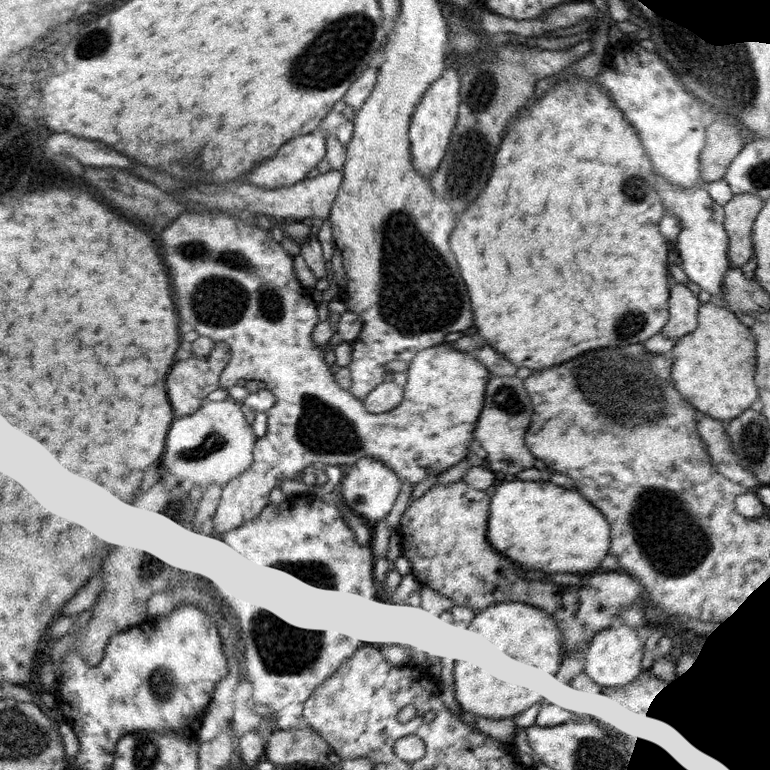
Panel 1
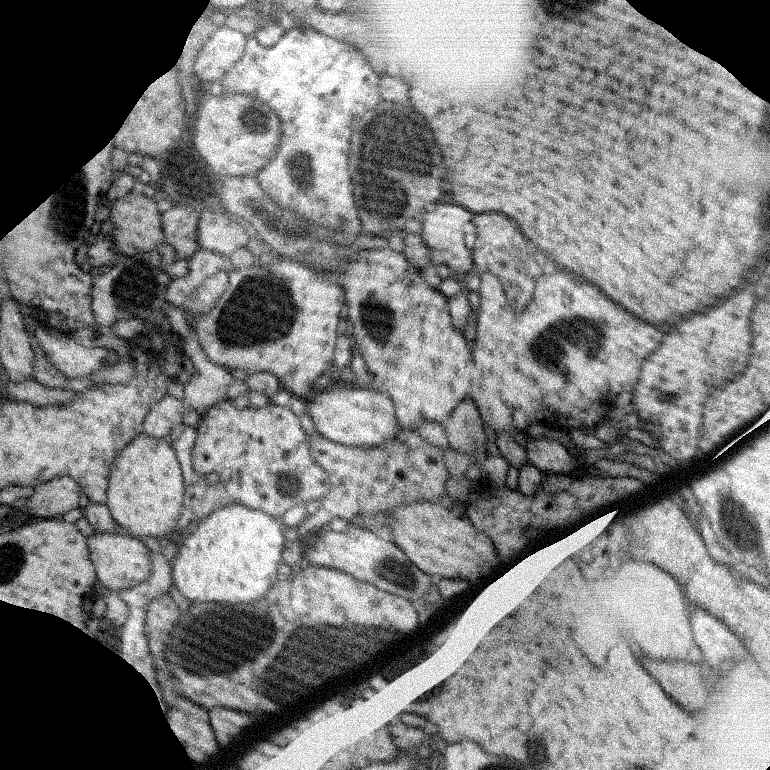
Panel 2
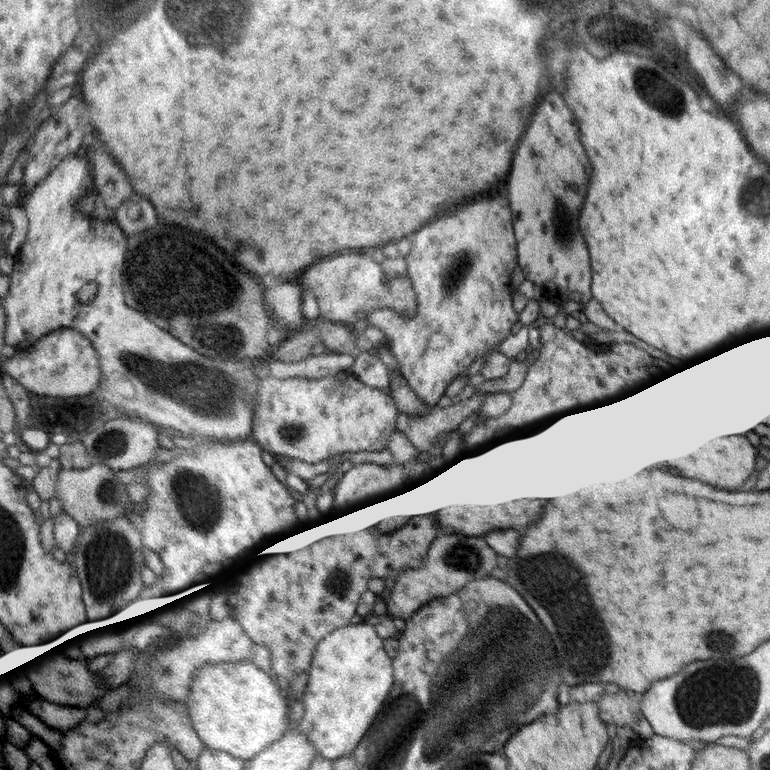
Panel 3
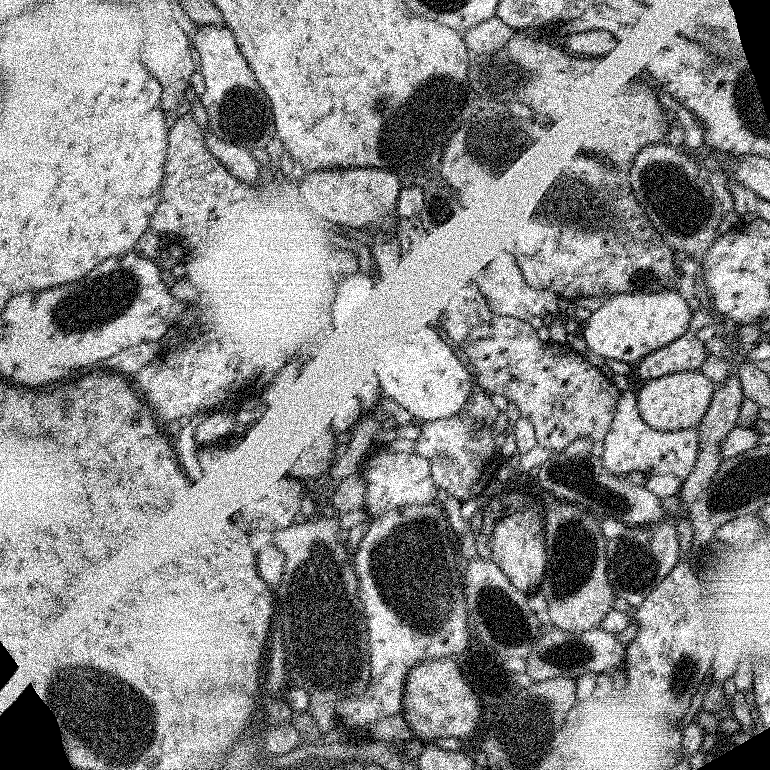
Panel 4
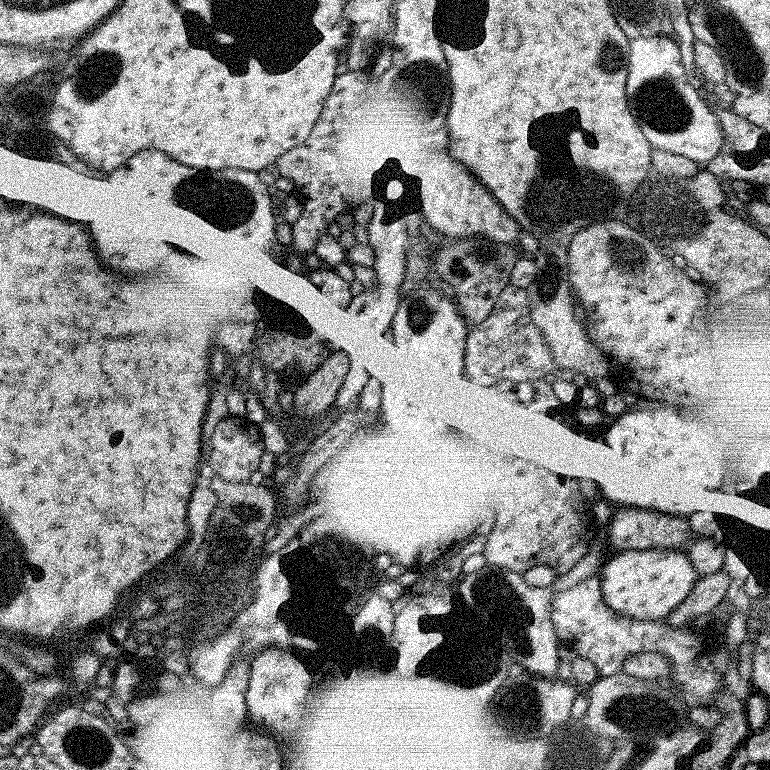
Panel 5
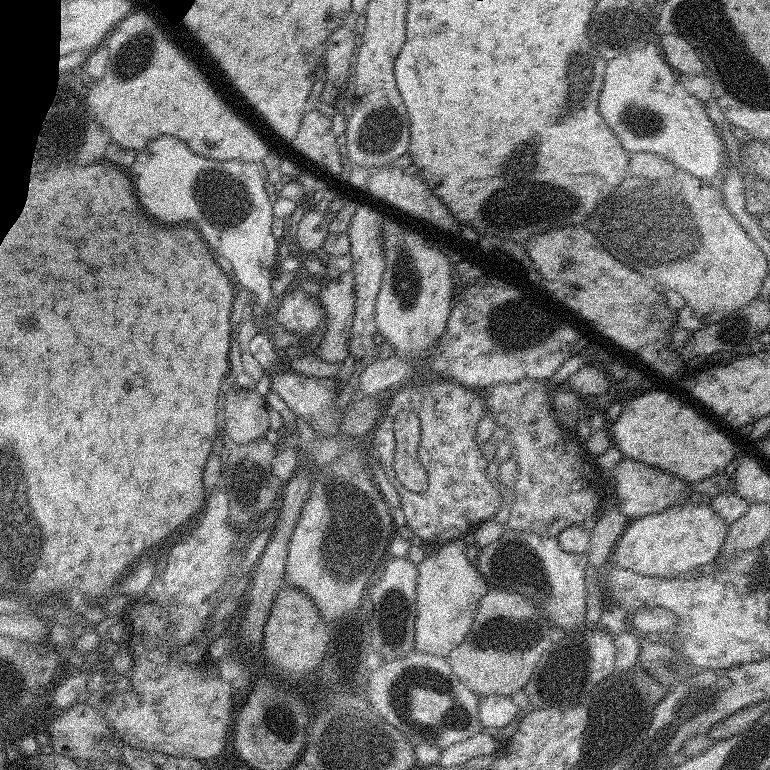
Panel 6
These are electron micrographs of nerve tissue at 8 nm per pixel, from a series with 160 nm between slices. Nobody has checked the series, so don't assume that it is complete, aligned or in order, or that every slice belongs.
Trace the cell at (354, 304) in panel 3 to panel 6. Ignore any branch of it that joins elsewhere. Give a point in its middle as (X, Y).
(247, 413)

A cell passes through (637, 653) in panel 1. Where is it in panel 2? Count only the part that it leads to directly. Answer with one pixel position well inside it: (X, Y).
(121, 561)

